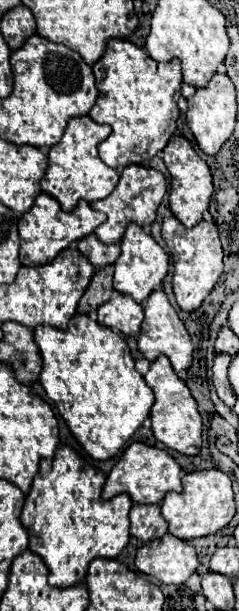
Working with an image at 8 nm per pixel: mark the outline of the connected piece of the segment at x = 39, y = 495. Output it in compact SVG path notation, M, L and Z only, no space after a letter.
M60 447L52 461L42 463L42 471L36 475L36 479L32 483L32 491L26 497L20 519L28 531L28 539L30 539L28 549L42 557L44 565L50 571L48 583L52 587L66 589L66 587L72 587L72 585L84 581L86 569L92 559L100 559L100 557L116 559L130 541L128 513L132 507L132 499L128 499L128 495L116 495L110 501L102 501L100 493L102 493L104 481L106 481L106 477L100 471L96 471L94 467L90 467L74 449Z

